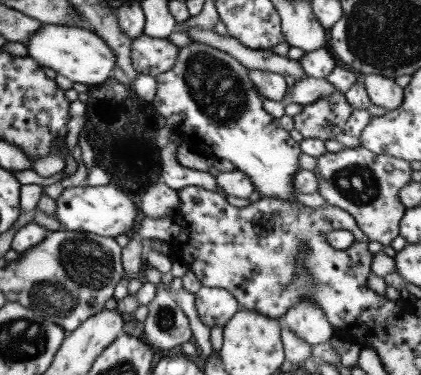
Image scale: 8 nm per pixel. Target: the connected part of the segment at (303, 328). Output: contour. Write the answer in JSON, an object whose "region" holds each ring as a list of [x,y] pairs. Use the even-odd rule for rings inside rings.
{"region":[[[307,300],[294,305],[281,319],[294,336],[310,346],[329,341],[334,334],[322,311]]]}

